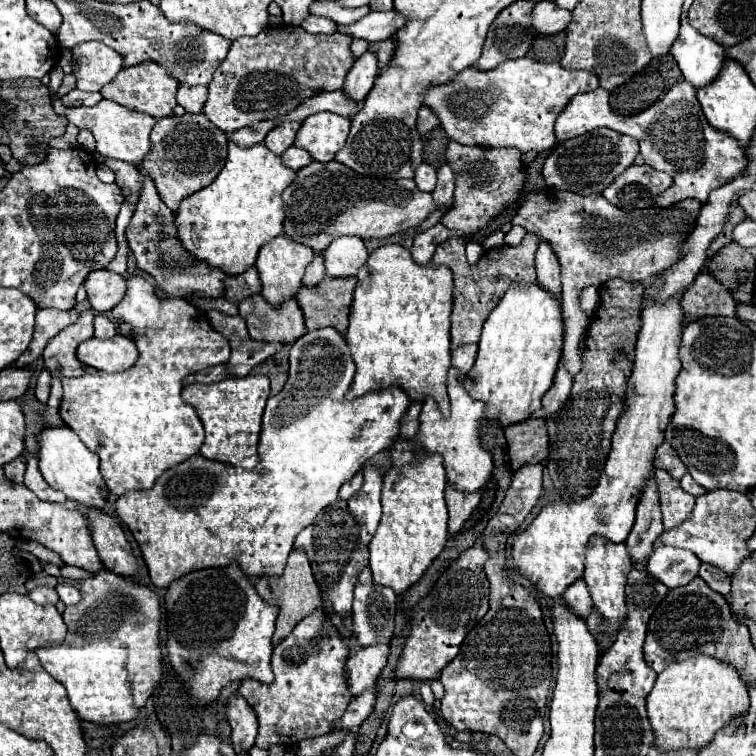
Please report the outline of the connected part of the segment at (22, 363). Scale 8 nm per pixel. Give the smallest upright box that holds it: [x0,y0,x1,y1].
[15,308,79,368]

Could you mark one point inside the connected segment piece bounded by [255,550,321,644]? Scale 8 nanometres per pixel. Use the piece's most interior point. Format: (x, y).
(296, 594)

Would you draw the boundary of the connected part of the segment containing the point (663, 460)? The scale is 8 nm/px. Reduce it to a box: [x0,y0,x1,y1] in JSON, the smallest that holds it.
[655,442,687,480]

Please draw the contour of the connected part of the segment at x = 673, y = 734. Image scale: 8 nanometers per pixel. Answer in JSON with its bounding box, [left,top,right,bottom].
[647,656,749,750]

